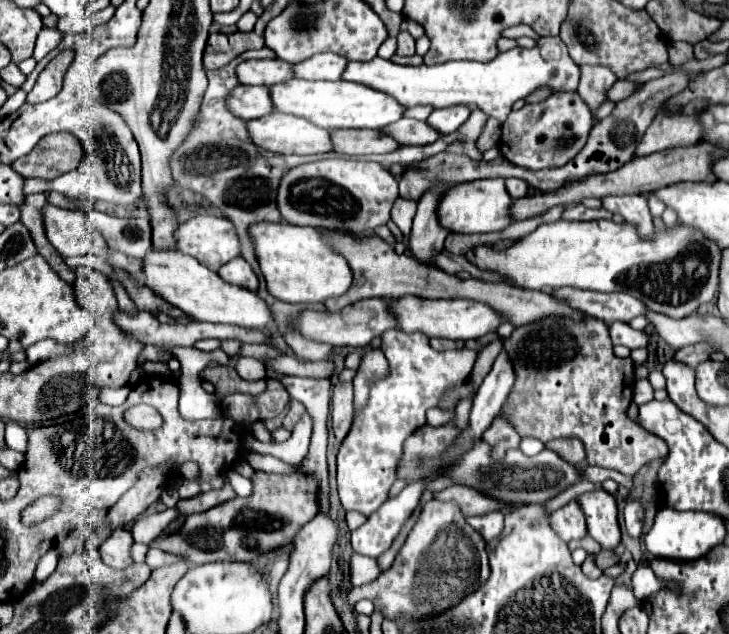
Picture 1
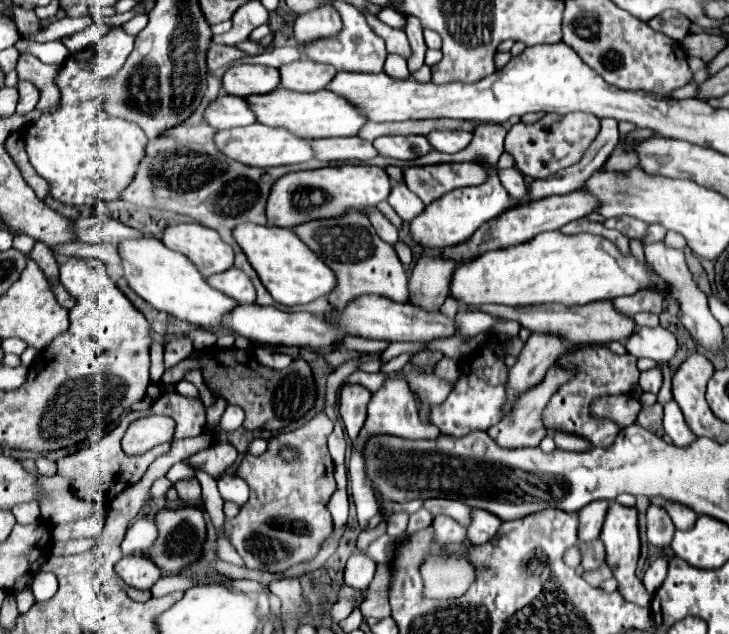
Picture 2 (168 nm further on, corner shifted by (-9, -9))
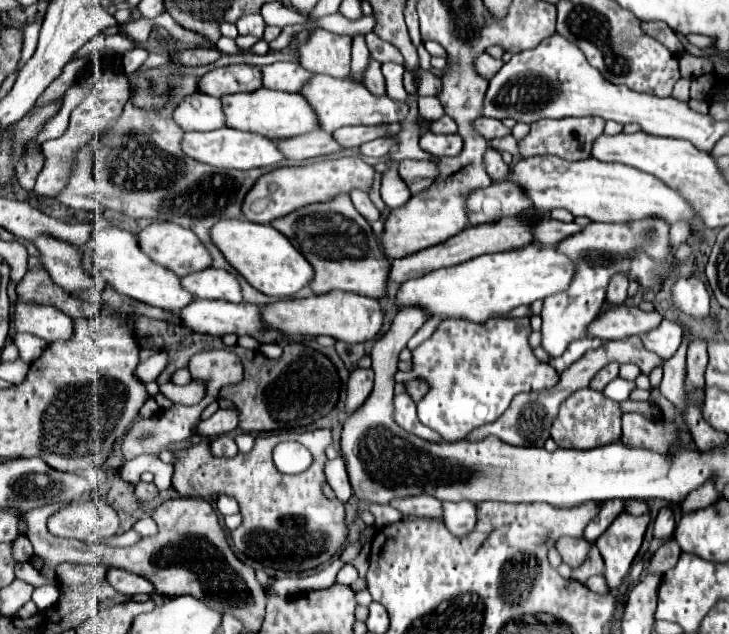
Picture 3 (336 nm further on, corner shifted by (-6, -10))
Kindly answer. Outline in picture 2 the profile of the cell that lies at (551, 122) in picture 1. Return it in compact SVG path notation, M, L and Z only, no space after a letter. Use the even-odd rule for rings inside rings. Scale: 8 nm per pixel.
M550 113L532 125L516 123L510 127L506 135L506 151L514 157L516 169L530 179L552 177L564 167L570 167L580 161L590 143L596 139L600 131L600 119L592 117L592 113L568 113L564 117Z

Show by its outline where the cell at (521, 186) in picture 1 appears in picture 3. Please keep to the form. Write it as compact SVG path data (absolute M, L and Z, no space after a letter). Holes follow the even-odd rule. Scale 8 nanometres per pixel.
M489 146L489 148L485 150L483 162L485 162L485 170L487 170L487 174L491 176L491 180L493 180L493 182L503 182L505 174L509 172L509 166L501 160L501 154L499 154L495 148Z

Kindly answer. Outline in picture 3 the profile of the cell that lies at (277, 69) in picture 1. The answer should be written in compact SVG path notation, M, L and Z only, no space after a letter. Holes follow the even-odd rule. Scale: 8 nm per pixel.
M247 64L213 68L197 80L197 88L199 92L215 98L235 92L253 92L261 88L261 70Z

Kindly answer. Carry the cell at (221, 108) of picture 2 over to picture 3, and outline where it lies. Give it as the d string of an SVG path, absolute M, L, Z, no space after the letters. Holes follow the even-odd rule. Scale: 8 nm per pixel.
M195 92L185 96L173 110L173 120L183 130L217 130L225 126L219 98Z

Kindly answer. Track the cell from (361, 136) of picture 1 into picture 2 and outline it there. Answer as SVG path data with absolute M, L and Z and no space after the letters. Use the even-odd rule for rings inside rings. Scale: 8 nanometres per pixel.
M360 137L314 139L312 147L316 151L316 159L322 161L368 161L378 155L374 145Z

